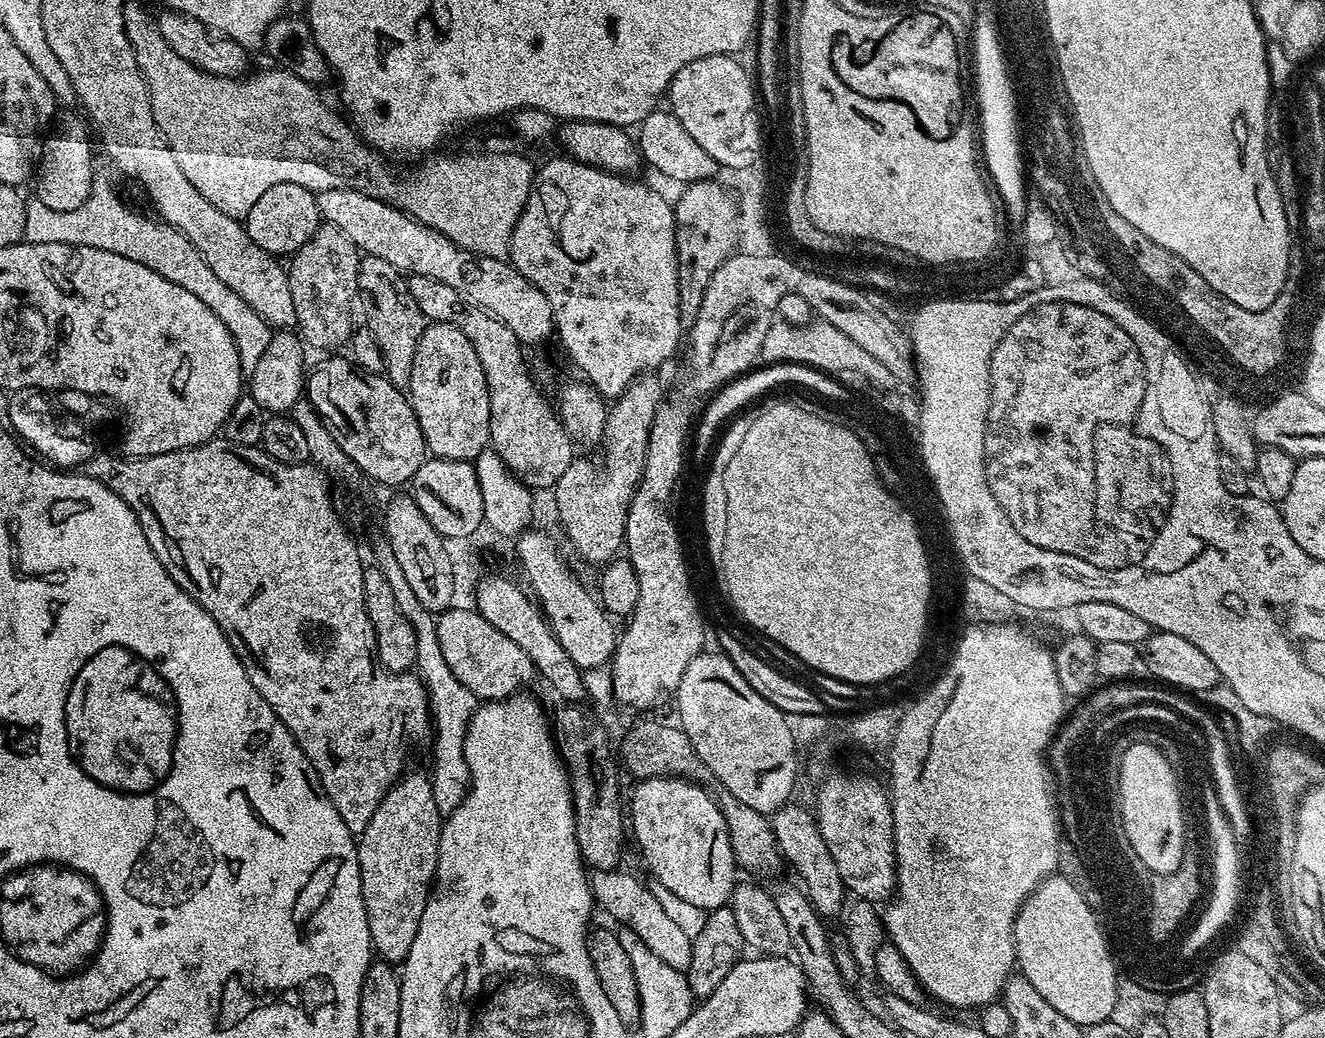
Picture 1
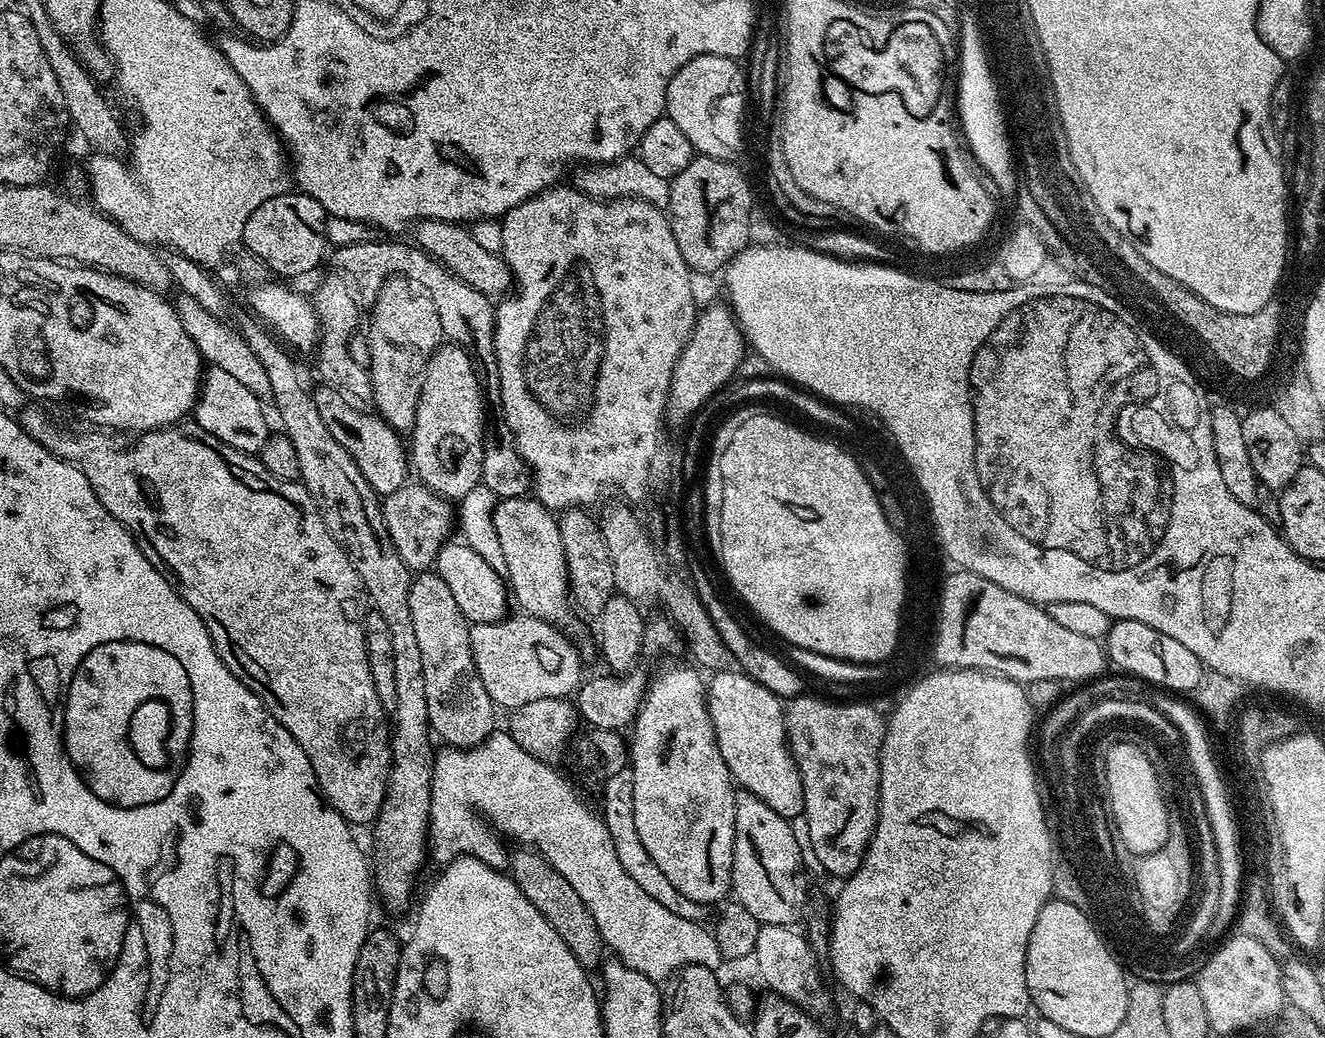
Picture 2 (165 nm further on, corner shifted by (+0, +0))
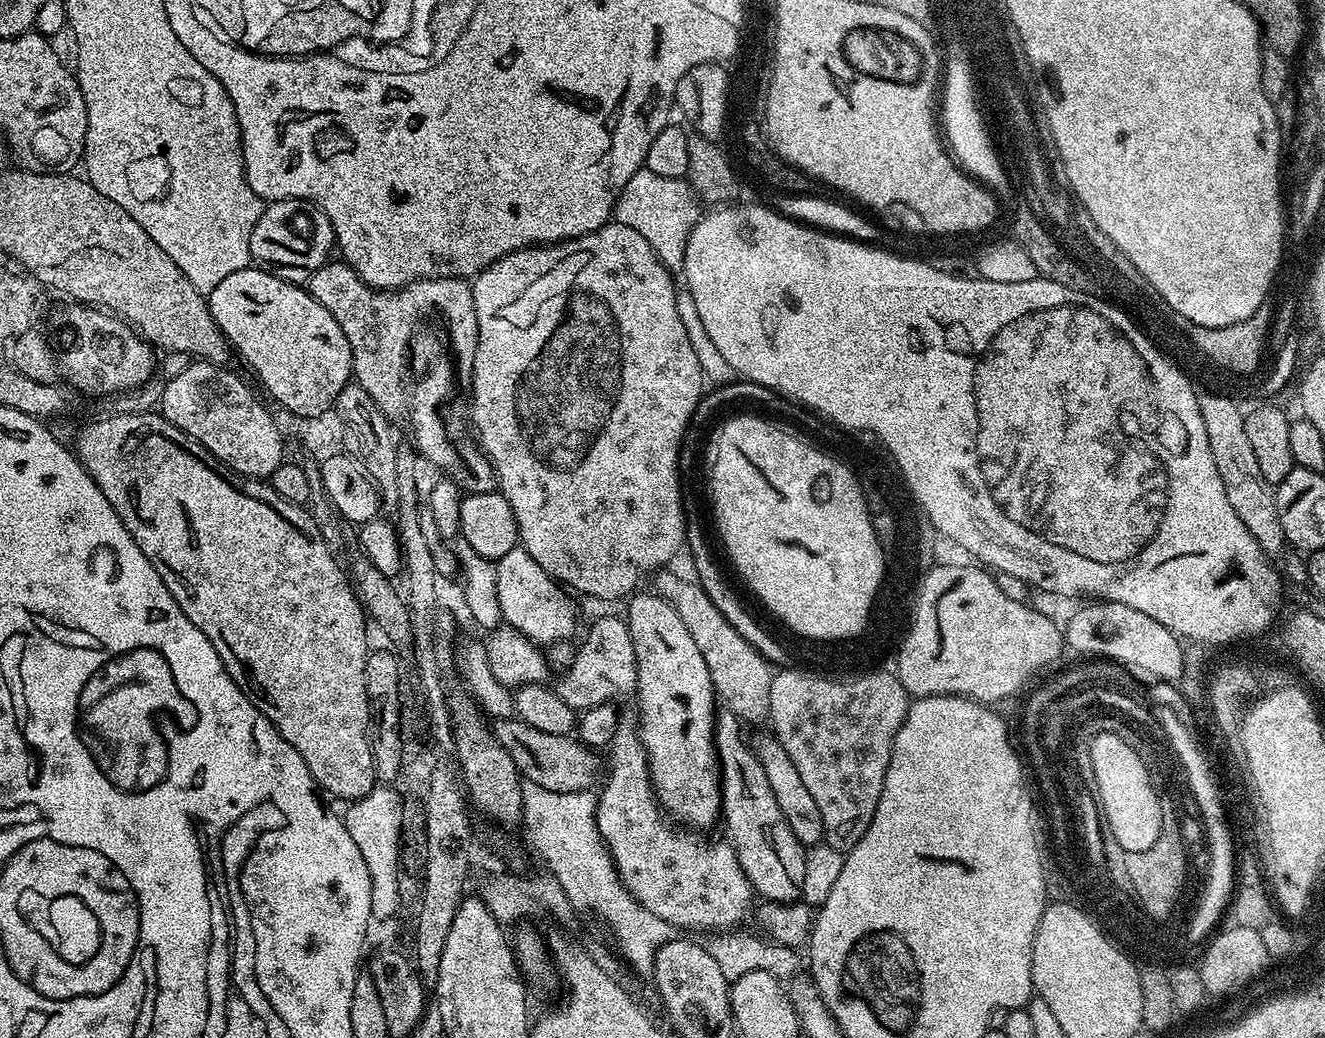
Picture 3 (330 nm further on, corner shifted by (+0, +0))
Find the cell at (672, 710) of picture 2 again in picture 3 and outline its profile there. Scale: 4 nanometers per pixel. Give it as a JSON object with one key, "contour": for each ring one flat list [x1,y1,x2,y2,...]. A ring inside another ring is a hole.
{"contour":[[637,591,627,604,626,623,630,630,630,642,634,642,636,659,634,701,636,700,636,708,640,711,638,731,648,755,648,773,652,779,652,791,656,793,656,803,677,825,687,826,692,830,705,830,716,819,721,819,722,789,720,757,716,754,714,742,718,701,712,690,702,650,698,650,694,638,690,638,690,630,686,630,686,622,678,618,678,610,674,610,674,606,670,606,666,598,656,595,655,591]]}

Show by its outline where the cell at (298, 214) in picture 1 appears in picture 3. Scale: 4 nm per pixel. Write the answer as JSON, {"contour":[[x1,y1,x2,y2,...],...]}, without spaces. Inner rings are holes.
{"contour":[[277,200,269,203,250,234,252,264,296,285,307,282,314,274,314,270,318,270,326,263,329,259,328,251,333,251,333,248,332,223,329,222,328,215,307,200]]}

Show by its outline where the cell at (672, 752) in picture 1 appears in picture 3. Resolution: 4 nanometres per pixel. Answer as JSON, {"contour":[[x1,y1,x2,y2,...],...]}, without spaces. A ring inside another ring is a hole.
{"contour":[[519,718,495,721,491,729,506,754,510,754,521,777,542,786,542,790,582,792,596,776,597,753,587,748,575,735,542,734,542,730,534,730,534,726]]}

